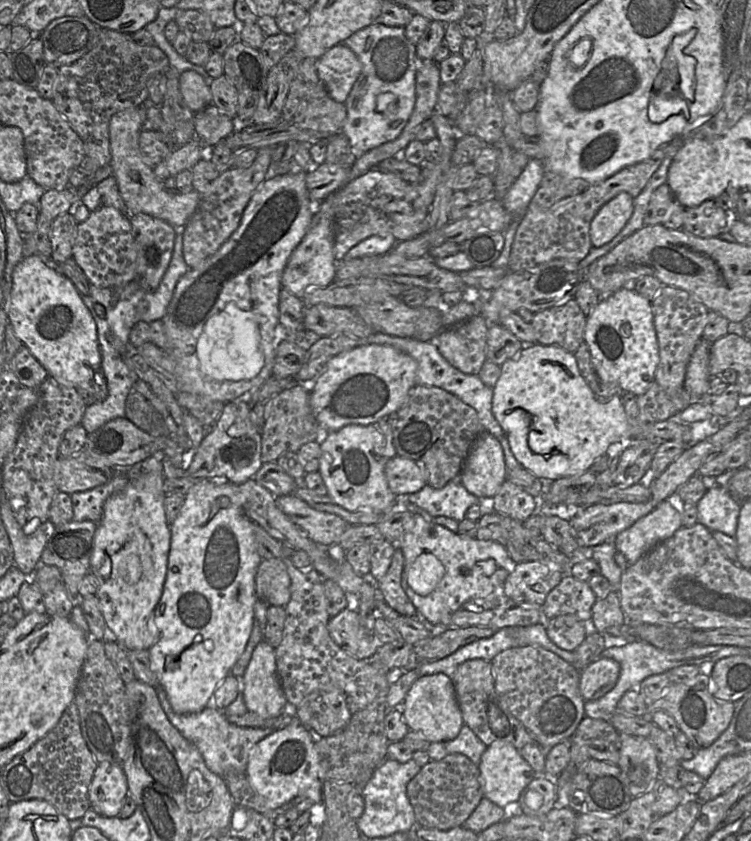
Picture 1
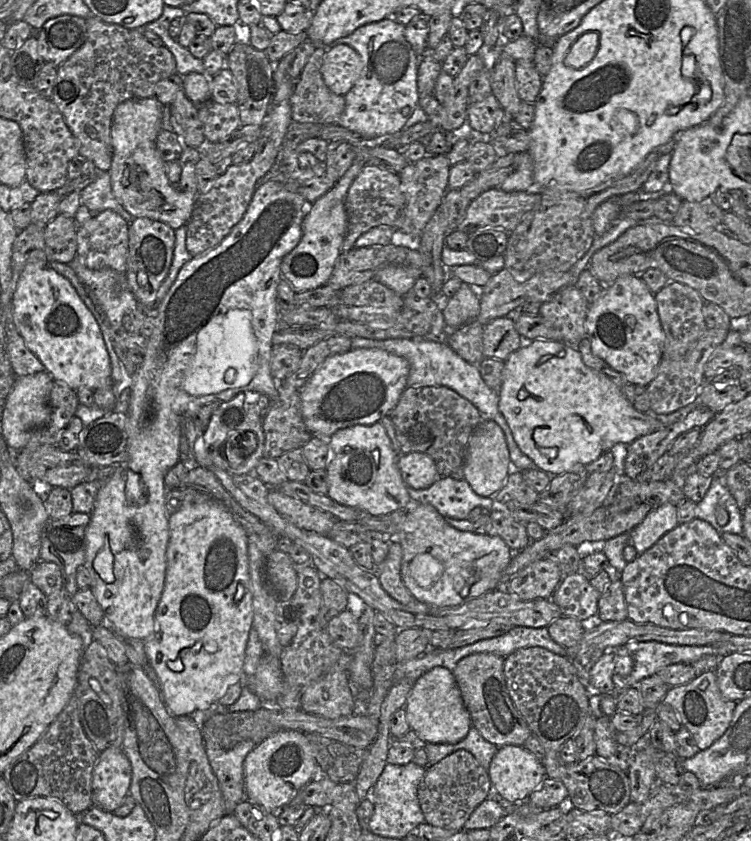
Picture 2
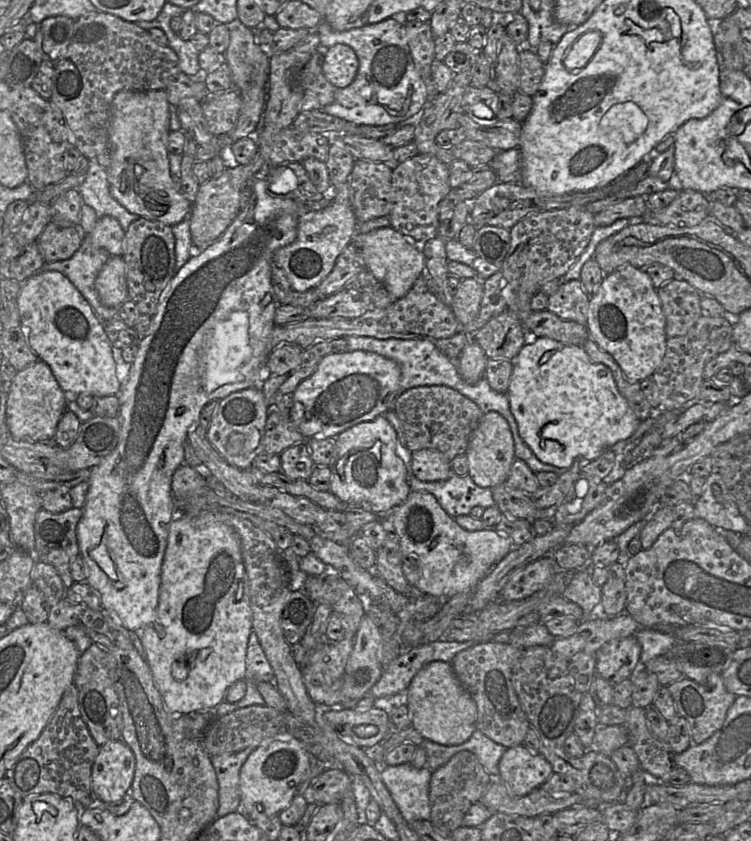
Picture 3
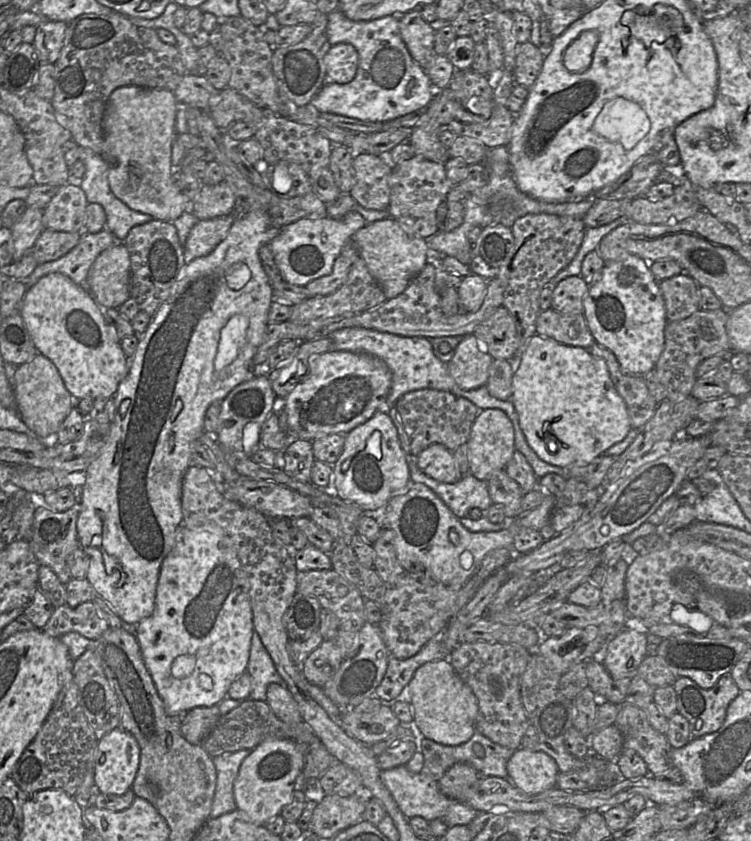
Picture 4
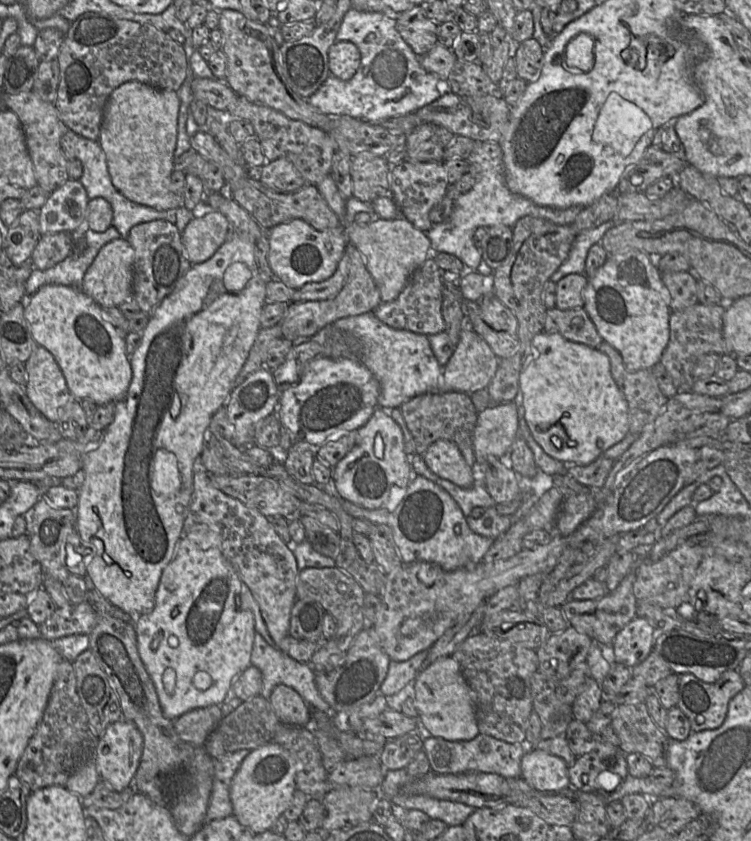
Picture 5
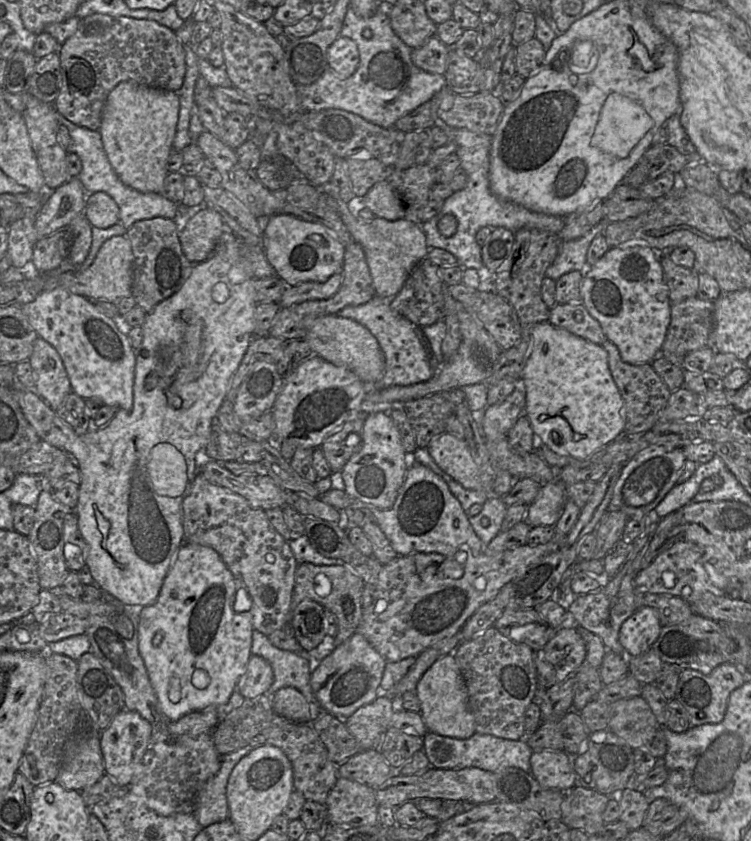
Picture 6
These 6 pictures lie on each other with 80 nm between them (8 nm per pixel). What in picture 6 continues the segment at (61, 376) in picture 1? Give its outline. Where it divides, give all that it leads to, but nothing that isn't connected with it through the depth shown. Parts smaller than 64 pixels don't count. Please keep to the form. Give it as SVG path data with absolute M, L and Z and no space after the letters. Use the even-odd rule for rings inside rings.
M65 288L41 292L32 302L22 305L22 311L39 337L50 343L59 353L67 372L71 390L83 399L91 398L100 406L108 405L130 411L133 407L135 351L130 345L126 329L99 312L93 301L75 295Z

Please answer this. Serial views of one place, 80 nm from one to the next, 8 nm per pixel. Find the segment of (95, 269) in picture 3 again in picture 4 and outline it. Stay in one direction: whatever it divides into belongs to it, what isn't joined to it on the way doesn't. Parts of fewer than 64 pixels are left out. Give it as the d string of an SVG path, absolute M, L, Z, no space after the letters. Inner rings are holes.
M107 228L95 234L81 232L78 244L68 254L55 261L38 265L24 283L28 289L42 277L60 273L83 291L90 293L87 275L91 266L103 251L117 242L116 237Z

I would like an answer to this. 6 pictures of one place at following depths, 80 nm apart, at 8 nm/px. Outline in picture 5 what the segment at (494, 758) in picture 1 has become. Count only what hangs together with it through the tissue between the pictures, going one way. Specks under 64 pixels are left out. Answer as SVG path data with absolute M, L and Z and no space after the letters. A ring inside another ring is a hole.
M528 749L521 759L521 778L540 792L563 792L570 786L569 766L544 750Z

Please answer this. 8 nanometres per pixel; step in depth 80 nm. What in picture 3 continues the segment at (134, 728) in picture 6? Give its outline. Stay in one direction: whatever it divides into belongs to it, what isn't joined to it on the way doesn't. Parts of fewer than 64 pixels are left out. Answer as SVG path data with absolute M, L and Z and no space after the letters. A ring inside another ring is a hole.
M122 740L99 747L92 766L92 794L105 803L117 803L130 791L136 759Z

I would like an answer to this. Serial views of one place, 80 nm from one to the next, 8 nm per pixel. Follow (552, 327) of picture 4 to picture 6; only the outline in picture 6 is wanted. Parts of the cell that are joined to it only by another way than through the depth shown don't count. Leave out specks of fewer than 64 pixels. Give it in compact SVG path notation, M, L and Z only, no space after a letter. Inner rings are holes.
M582 301L557 304L550 309L548 322L597 345L608 341L600 323L590 315Z

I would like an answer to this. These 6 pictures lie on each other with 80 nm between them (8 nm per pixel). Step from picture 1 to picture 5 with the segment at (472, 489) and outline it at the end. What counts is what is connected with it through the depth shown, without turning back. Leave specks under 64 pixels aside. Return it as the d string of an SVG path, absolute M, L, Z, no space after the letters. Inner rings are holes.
M514 402L491 404L479 412L472 431L472 444L477 457L505 459L518 434L518 409Z

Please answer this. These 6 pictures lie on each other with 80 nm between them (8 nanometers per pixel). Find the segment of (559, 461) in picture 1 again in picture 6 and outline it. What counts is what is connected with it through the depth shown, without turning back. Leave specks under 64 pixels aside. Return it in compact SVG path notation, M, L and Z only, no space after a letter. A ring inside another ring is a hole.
M547 322L533 329L532 345L520 379L526 391L524 414L529 418L535 437L558 455L585 460L614 442L625 432L625 402L615 384L608 364L608 354L594 344Z

